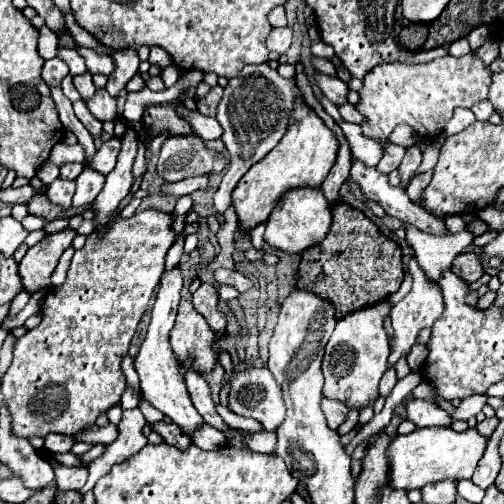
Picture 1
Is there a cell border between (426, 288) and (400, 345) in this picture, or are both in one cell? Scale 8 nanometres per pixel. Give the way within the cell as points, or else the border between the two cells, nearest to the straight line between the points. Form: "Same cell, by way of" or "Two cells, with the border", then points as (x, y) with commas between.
Same cell, by way of (420, 317)

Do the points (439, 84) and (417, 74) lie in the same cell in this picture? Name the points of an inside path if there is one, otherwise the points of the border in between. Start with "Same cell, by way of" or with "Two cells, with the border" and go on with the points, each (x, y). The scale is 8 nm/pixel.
Same cell, by way of (427, 77)

